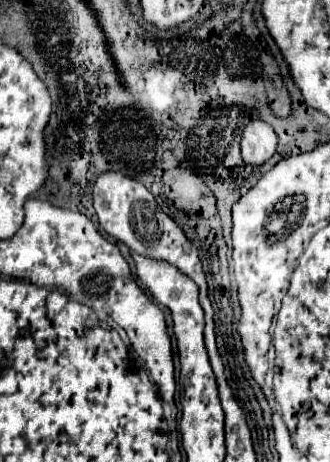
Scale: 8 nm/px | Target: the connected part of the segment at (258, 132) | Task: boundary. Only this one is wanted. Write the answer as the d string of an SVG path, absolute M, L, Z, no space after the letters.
M254 120L246 126L242 136L242 158L250 166L262 166L276 154L276 132L270 124Z

